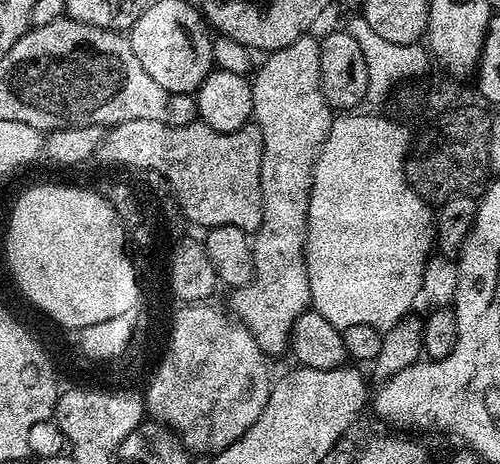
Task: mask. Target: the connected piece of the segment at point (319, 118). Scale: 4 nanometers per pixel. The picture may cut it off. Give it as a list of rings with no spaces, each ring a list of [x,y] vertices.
[[[304,36],[293,40],[289,48],[272,50],[266,55],[263,67],[254,71],[250,79],[253,92],[254,125],[259,127],[263,137],[261,156],[261,192],[263,193],[263,223],[254,231],[251,255],[255,275],[249,284],[234,287],[230,291],[229,310],[238,321],[247,327],[255,337],[264,355],[286,355],[291,341],[291,329],[297,320],[311,306],[311,289],[307,275],[307,217],[309,216],[309,196],[313,184],[315,161],[329,136],[333,111],[325,100],[321,88],[319,71],[319,42]]]

